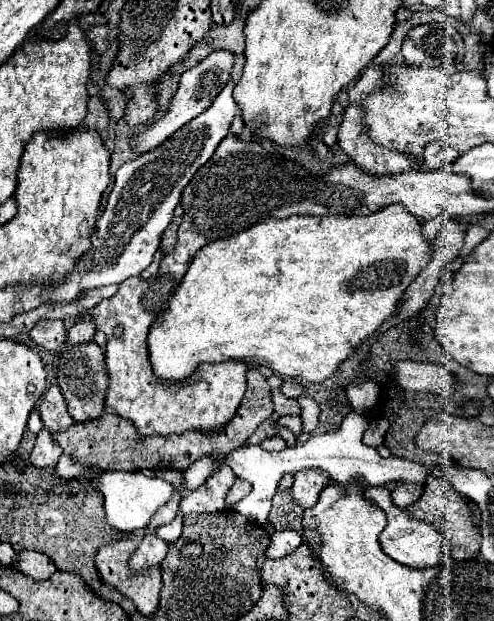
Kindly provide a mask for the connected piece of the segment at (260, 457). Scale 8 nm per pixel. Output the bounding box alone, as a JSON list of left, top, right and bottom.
[226,412,436,524]

